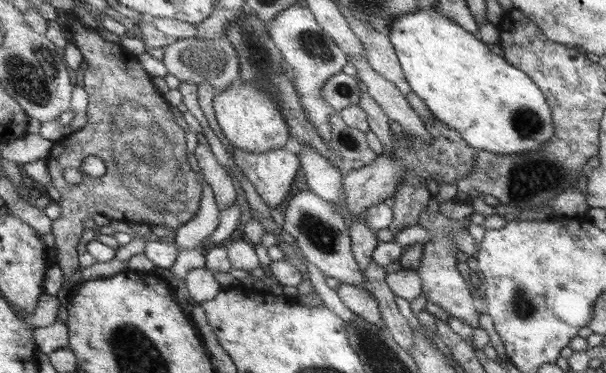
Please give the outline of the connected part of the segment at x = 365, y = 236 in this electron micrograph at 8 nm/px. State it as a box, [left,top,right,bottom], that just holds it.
[349,215,379,279]

